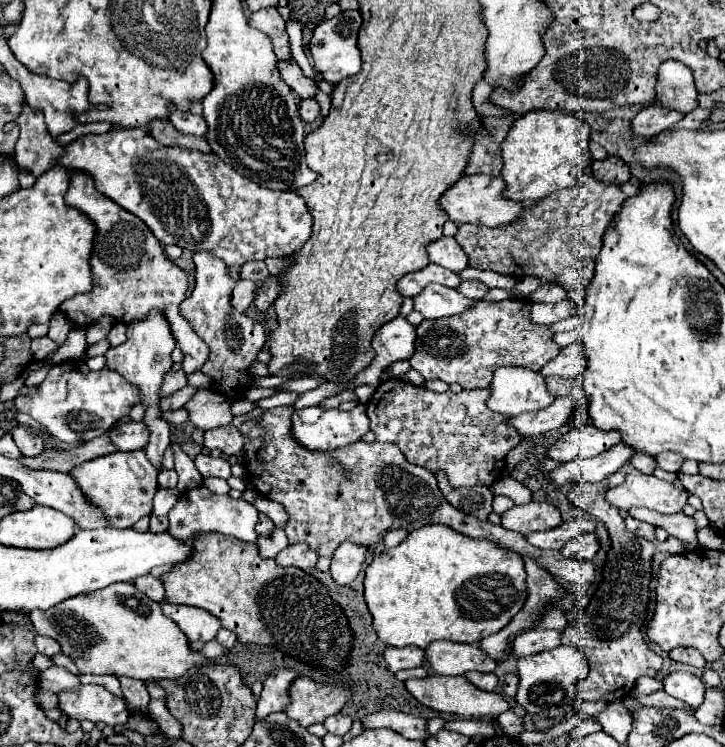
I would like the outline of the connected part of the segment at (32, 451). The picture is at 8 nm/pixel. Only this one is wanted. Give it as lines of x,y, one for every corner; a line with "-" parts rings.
15,428
15,430
11,432
11,436
13,436
17,448
19,448
25,456
37,456
37,454
41,454
43,448
45,448
43,440
37,438
37,436
33,436
33,434
31,434
29,430
25,430
25,428

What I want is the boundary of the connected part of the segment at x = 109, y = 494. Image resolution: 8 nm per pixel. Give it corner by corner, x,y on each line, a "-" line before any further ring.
145,450
113,452
75,466
69,472
79,484
81,494
95,506
99,506
111,528
131,528
141,516
151,514
151,502
157,492
157,472
145,456

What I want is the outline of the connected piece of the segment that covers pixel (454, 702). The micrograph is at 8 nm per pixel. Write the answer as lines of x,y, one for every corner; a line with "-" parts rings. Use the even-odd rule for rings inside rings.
431,674
425,678
409,678
405,682
405,688
415,696
415,700
435,712
445,712
445,714
459,714
463,718
497,718
505,710
509,710
505,698
497,692
485,692
467,682
465,676
439,676

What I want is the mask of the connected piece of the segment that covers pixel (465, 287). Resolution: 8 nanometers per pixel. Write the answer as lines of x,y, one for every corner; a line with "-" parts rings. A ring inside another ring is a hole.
461,282
461,286
459,286
459,292
469,298
483,298
487,294
487,290
489,288
481,282

